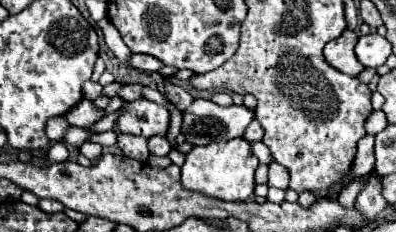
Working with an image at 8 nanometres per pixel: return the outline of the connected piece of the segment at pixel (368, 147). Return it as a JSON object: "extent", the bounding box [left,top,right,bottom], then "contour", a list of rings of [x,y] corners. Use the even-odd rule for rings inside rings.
{"extent":[351,136,375,176],"contour":[[[365,136],[359,146],[357,146],[357,156],[351,168],[353,176],[367,176],[373,172],[375,166],[375,156],[373,156],[373,136]]]}

